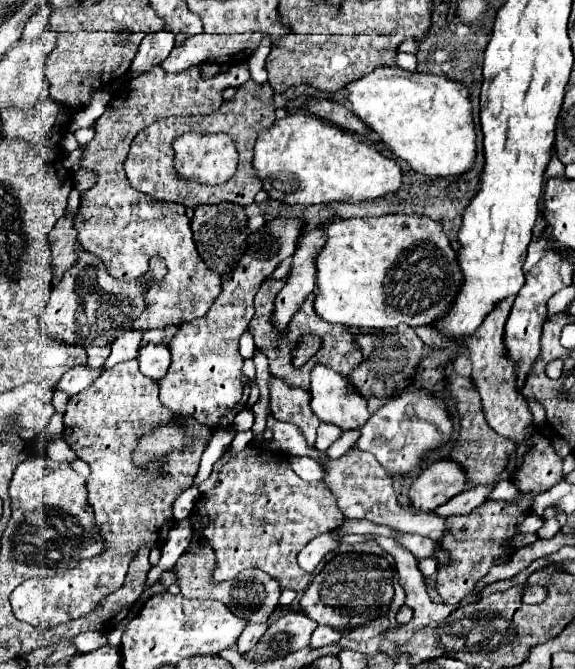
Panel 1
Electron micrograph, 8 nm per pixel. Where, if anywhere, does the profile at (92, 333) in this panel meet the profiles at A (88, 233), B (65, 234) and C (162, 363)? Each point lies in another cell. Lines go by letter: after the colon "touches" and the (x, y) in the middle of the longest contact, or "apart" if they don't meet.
A: touches (107, 269)
B: touches (70, 265)
C: apart

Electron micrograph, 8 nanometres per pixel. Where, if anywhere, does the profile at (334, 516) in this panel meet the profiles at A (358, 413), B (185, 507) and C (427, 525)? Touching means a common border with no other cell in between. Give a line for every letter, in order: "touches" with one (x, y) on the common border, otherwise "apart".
A: apart
B: touches (194, 505)
C: touches (333, 497)

